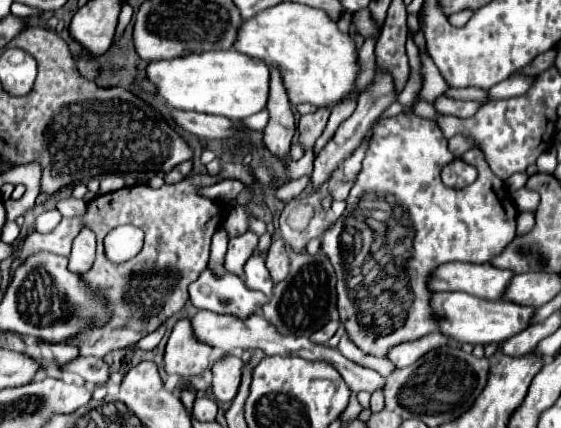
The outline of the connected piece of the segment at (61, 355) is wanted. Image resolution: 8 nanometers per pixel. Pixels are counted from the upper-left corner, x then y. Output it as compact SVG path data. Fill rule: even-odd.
M45 343L45 345L49 345L49 349L53 351L53 357L55 357L55 361L57 361L59 365L69 363L71 357L77 357L77 355L79 355L79 351L75 351L73 347L67 347L67 345L63 345L63 343Z

